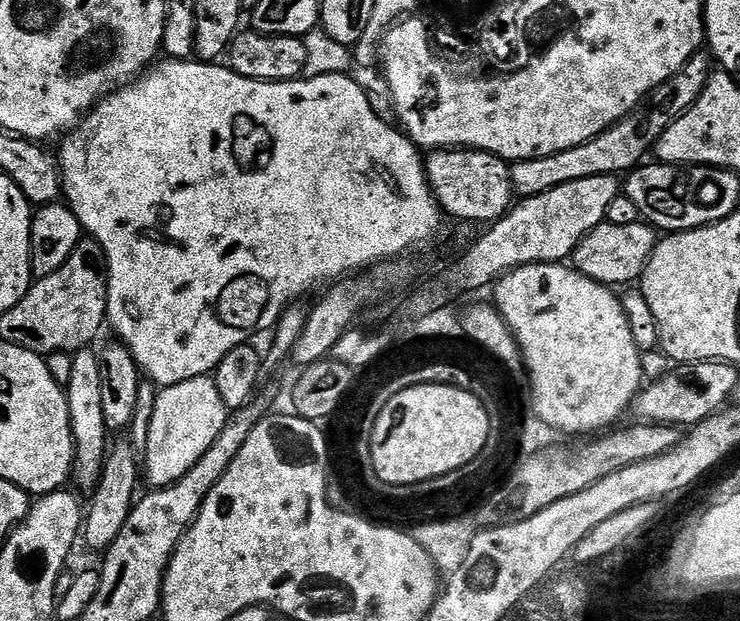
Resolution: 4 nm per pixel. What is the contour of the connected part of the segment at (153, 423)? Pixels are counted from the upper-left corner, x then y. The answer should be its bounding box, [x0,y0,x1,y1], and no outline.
[142,375,230,489]

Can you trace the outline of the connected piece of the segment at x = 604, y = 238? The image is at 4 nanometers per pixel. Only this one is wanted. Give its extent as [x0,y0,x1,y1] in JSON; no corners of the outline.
[570,222,657,286]

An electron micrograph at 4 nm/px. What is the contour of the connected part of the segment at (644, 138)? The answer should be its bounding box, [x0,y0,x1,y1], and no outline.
[511,51,714,197]

